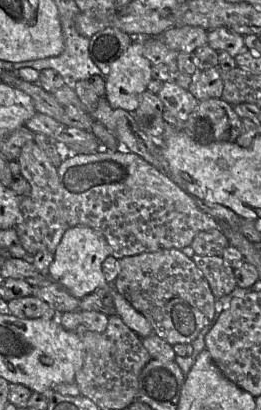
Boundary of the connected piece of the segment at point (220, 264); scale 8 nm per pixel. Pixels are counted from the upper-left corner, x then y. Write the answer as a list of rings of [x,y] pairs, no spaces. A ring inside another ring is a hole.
[[[195,254],[191,258],[208,281],[216,299],[228,295],[237,287],[234,267],[221,256]]]

